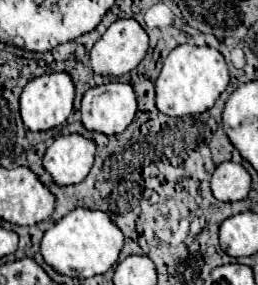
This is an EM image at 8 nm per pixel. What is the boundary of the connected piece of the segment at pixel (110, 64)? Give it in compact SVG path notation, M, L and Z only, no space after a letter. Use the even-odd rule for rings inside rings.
M117 19L91 49L91 67L99 75L121 77L135 69L149 49L149 37L135 19Z

